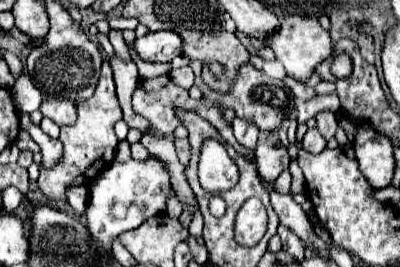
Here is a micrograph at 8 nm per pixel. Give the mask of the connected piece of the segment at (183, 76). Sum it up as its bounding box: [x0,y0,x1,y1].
[170,66,194,90]

